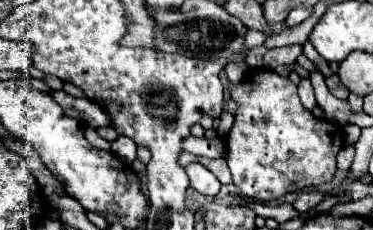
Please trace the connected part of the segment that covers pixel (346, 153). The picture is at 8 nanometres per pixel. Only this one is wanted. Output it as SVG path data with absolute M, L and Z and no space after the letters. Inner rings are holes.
M351 145L349 147L343 147L339 151L339 155L337 155L337 169L347 171L351 167L351 163L353 163L353 155L355 155L355 149Z

